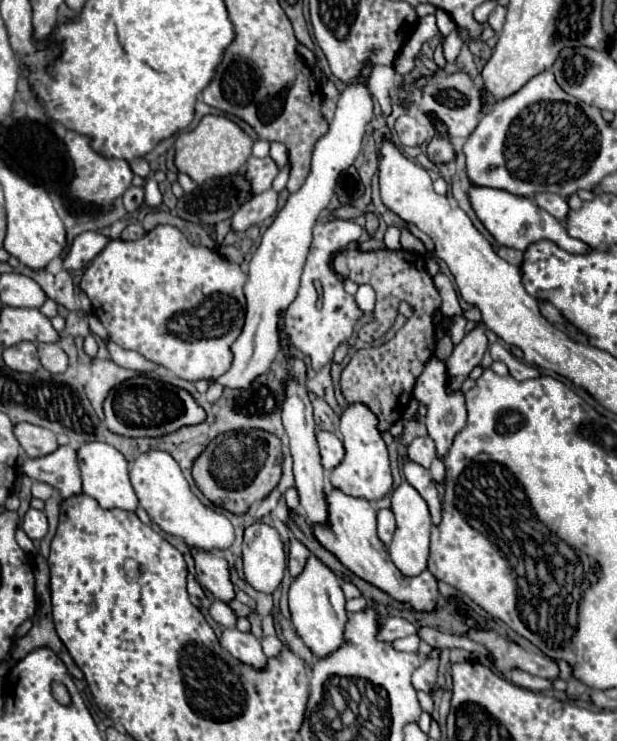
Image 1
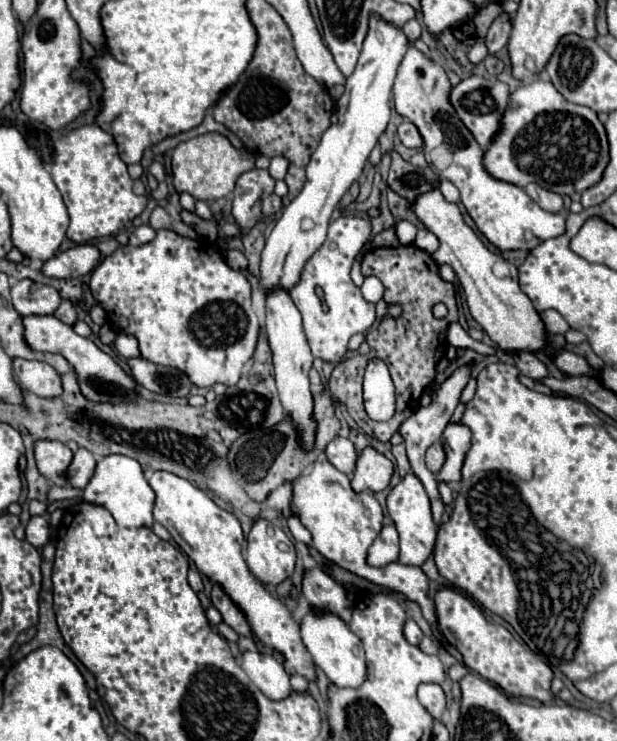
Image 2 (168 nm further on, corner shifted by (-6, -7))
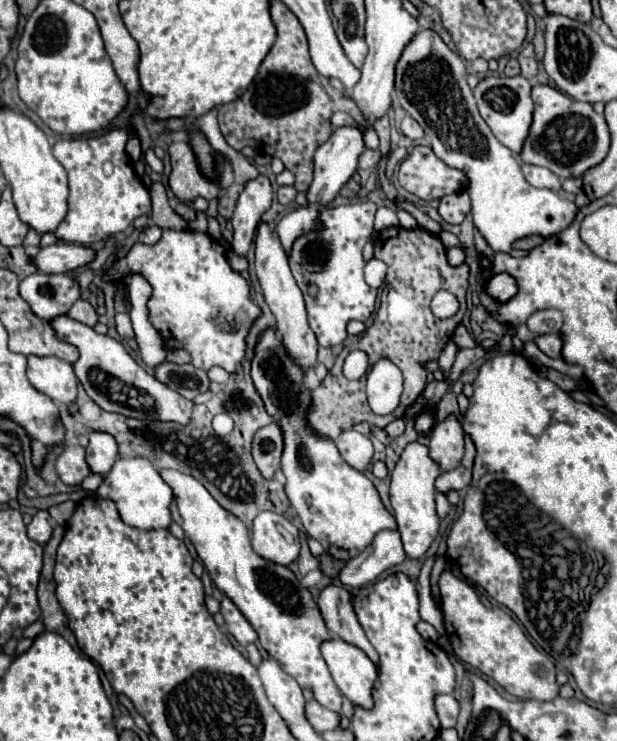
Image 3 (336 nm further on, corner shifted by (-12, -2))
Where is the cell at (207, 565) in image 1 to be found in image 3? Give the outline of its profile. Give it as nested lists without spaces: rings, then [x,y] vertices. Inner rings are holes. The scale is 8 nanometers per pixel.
[[[224,598],[222,600],[220,612],[224,616],[224,622],[226,622],[228,632],[238,640],[238,644],[246,646],[246,644],[258,640],[258,634],[254,632],[254,628],[250,626],[250,622],[242,616],[242,612],[236,608],[236,604],[230,598]]]

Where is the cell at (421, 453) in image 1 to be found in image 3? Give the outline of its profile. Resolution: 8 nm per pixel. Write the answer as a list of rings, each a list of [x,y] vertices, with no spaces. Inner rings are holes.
[[[454,416],[436,424],[430,438],[430,456],[444,468],[454,470],[464,456],[464,432]]]

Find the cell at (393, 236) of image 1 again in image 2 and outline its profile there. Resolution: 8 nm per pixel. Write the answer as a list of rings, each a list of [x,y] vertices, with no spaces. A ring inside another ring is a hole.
[[[398,221],[396,223],[396,237],[398,237],[400,245],[412,245],[414,237],[416,237],[416,225],[412,225],[408,221]]]

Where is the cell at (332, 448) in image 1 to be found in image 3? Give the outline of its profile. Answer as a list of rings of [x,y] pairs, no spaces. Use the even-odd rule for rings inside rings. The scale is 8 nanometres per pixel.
[[[346,430],[346,432],[342,432],[334,442],[336,442],[336,446],[338,446],[342,458],[344,458],[352,468],[364,472],[364,470],[370,466],[374,450],[372,450],[372,442],[370,442],[368,436],[360,434],[360,432],[356,432],[356,430]]]

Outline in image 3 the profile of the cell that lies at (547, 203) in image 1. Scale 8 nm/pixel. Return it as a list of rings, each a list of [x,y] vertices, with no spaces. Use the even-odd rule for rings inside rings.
[[[522,162],[522,172],[524,172],[524,178],[536,188],[550,188],[550,190],[560,188],[560,178],[544,166],[532,166],[532,164]]]

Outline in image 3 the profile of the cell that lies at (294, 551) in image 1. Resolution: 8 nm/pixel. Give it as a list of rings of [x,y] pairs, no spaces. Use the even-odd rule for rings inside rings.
[[[342,586],[324,588],[318,598],[318,606],[320,606],[320,612],[324,616],[324,622],[332,634],[332,638],[344,640],[344,642],[360,648],[376,666],[380,664],[374,646],[368,642],[368,638],[354,614],[352,596]]]

